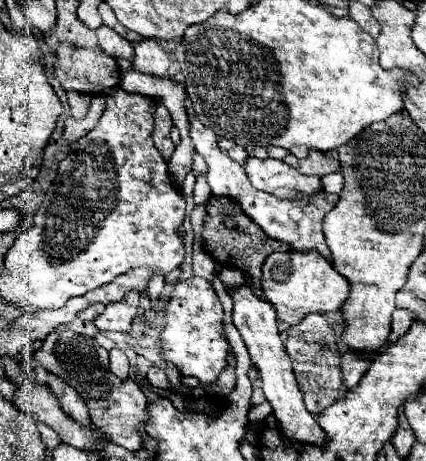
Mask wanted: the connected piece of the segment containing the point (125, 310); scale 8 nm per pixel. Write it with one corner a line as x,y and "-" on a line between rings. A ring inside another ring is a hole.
128,291
122,301
108,303
106,311
102,315
98,315
94,319
94,323
100,331
126,331
126,329
130,329
132,319
138,315
138,307
140,307
138,293

